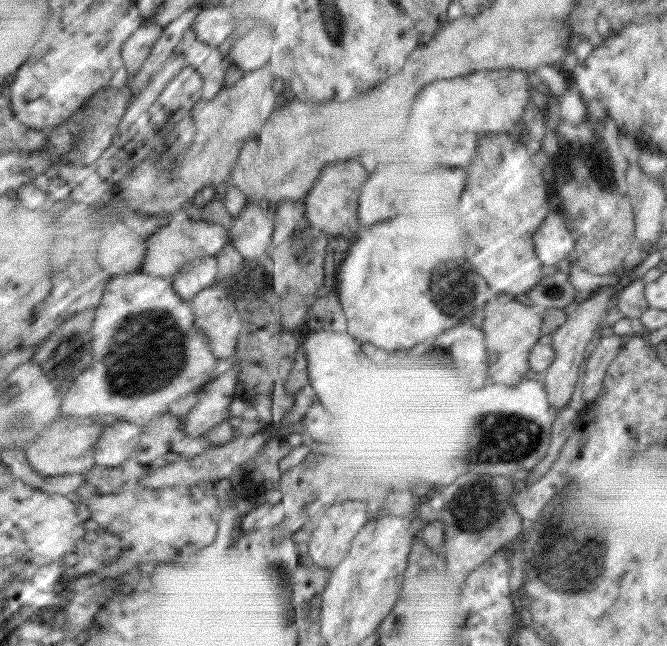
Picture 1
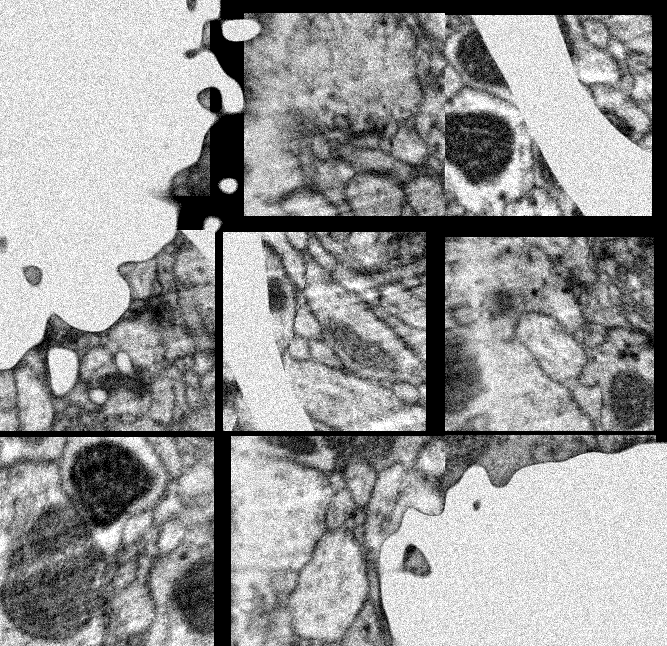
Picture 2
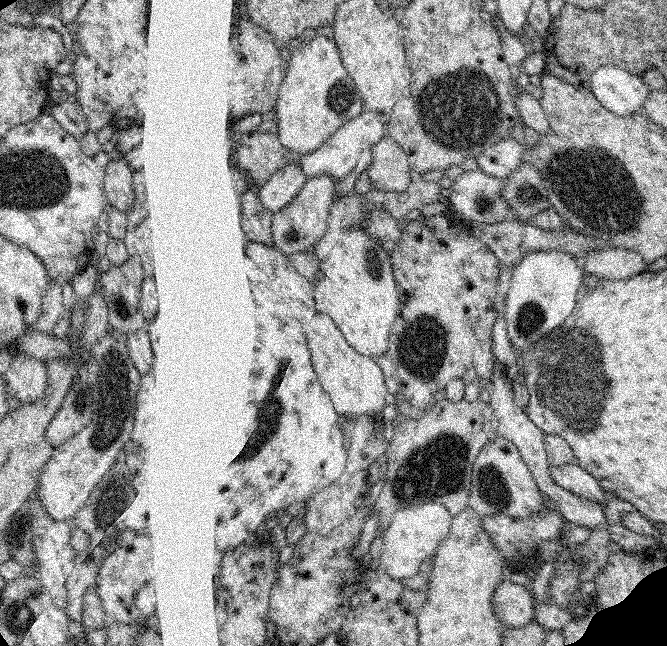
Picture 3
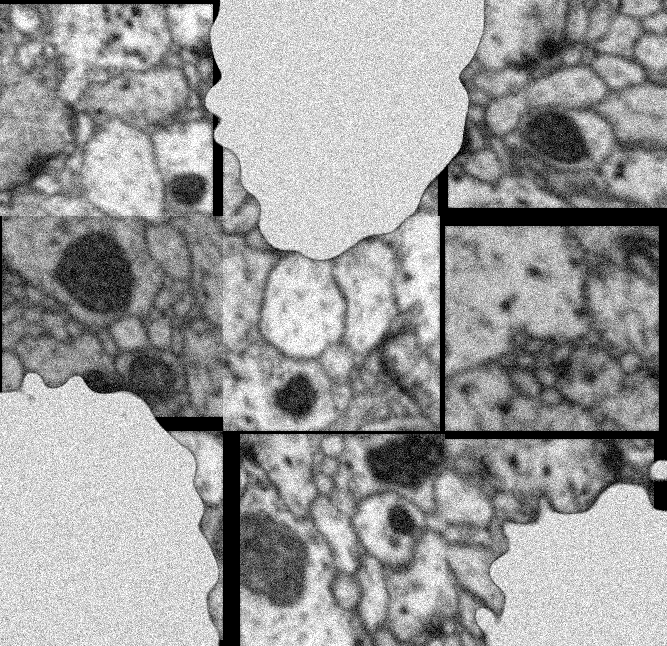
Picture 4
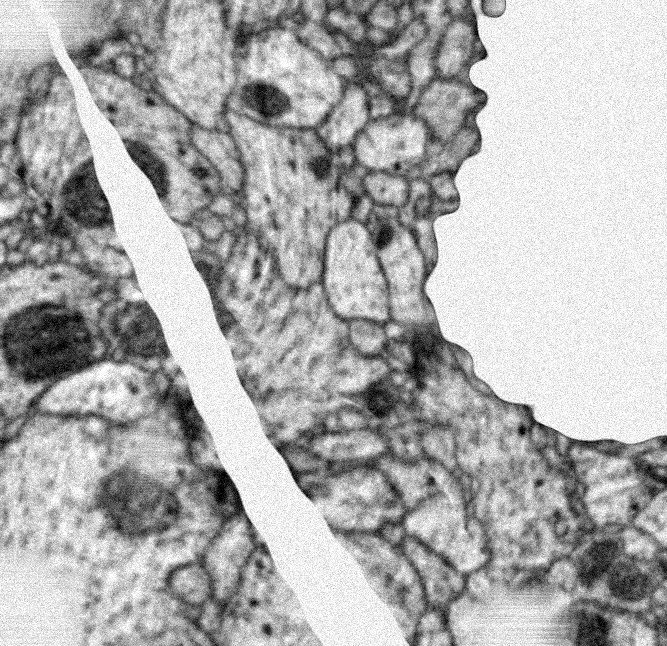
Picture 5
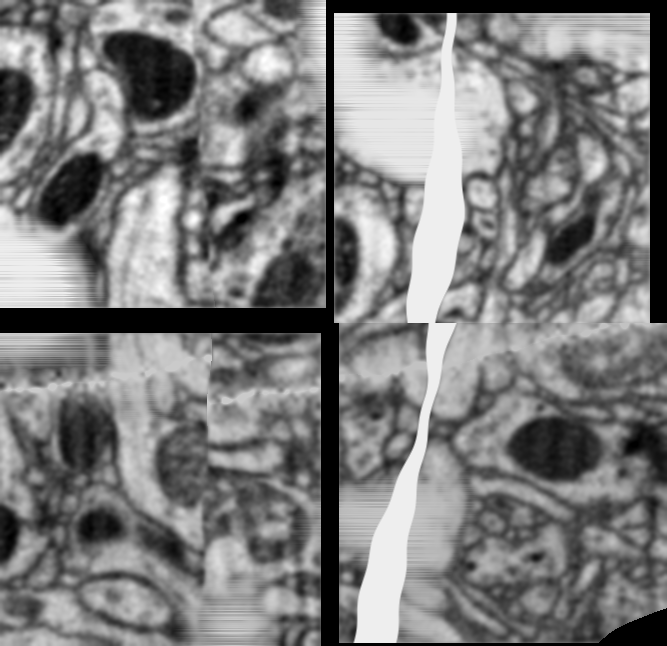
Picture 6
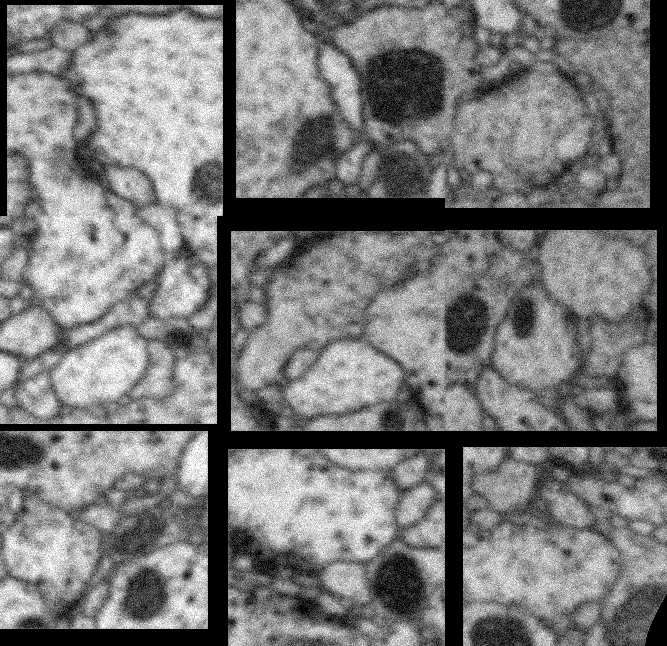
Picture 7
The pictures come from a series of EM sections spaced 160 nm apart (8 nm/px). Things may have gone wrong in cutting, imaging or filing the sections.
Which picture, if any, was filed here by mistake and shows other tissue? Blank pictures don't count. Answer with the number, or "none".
6

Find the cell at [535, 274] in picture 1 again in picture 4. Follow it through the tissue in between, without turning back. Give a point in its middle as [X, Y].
[120, 178]

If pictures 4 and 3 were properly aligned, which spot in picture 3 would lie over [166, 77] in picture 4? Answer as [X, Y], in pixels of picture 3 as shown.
[263, 13]

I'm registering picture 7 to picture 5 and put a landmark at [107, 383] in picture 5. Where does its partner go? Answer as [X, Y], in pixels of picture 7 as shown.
[351, 124]

